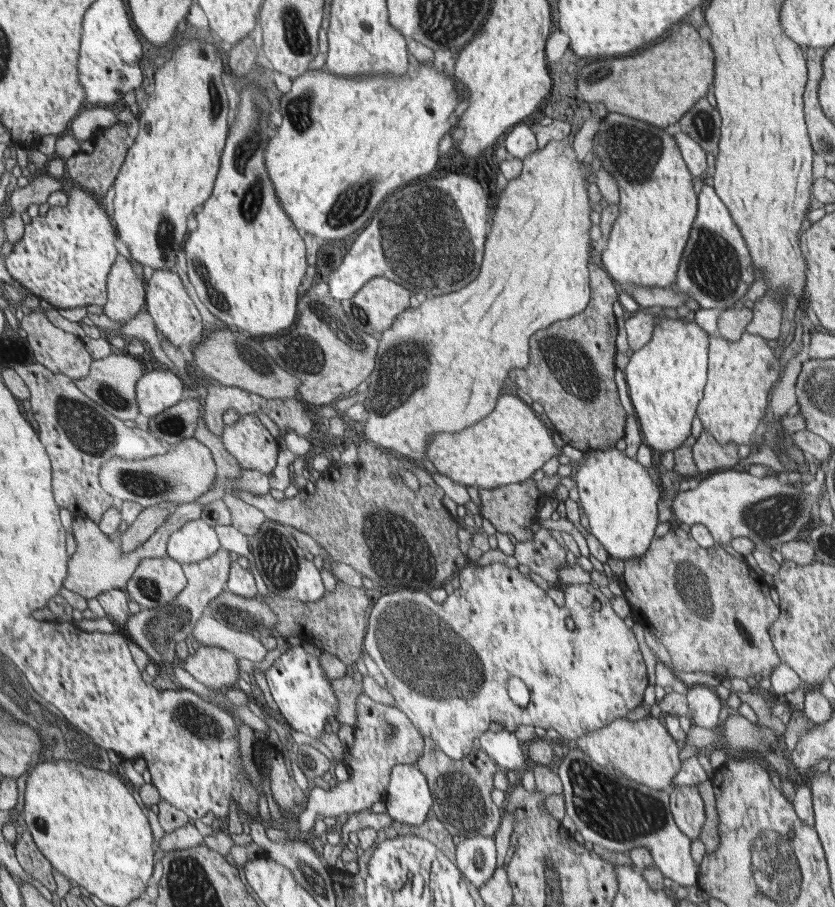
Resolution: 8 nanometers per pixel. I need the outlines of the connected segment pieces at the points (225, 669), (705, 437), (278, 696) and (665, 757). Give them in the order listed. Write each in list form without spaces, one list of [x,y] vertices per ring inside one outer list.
[[[198,646],[196,652],[181,662],[198,682],[212,690],[227,691],[239,678],[238,658],[217,646]]]
[[[703,429],[693,446],[693,459],[698,473],[734,468],[738,464],[738,445],[736,443],[724,445],[718,442],[710,431]]]
[[[301,644],[290,646],[281,654],[270,669],[265,670],[265,677],[278,710],[292,729],[318,739],[324,732],[326,722],[337,718],[339,698],[331,685],[331,679],[320,664],[320,657],[306,652]]]
[[[648,716],[637,721],[617,718],[602,729],[586,733],[573,745],[600,763],[600,766],[611,768],[634,782],[656,790],[672,790],[673,778],[684,764],[684,758],[680,758],[684,744],[676,741],[676,734],[668,730],[668,722],[660,722],[659,717]]]

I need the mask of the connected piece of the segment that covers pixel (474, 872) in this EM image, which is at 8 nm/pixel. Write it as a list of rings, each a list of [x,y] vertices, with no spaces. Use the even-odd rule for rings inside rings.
[[[478,836],[461,840],[456,846],[456,866],[463,878],[480,889],[497,869],[496,846],[493,837]]]

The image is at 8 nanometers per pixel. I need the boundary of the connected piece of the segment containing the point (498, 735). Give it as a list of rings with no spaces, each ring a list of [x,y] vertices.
[[[487,729],[479,738],[480,748],[484,749],[503,770],[527,770],[531,766],[529,756],[520,748],[520,742],[514,732],[499,731],[494,733]]]

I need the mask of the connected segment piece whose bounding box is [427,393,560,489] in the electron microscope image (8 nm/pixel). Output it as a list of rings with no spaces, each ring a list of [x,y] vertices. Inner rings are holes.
[[[511,393],[496,403],[494,414],[484,422],[478,422],[460,432],[435,434],[427,446],[427,458],[438,473],[448,476],[453,482],[468,487],[494,489],[513,483],[524,483],[536,470],[560,455],[552,442],[548,428],[536,418],[534,410],[526,406],[520,397]]]

